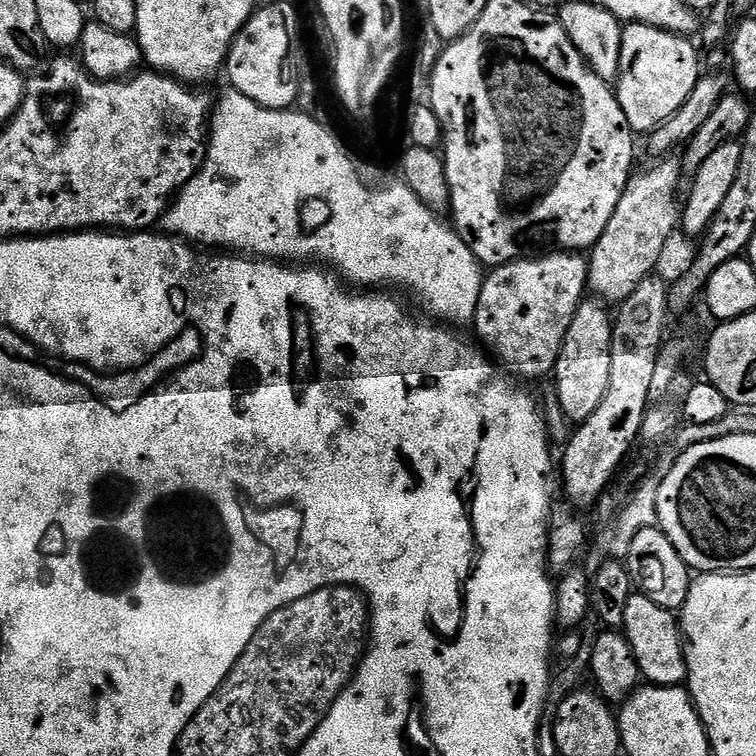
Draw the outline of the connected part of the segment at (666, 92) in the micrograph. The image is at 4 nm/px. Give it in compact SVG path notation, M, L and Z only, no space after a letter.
M629 23L622 34L622 58L620 59L620 72L614 81L614 91L618 102L622 106L622 114L630 122L633 133L651 134L662 122L666 122L676 113L678 106L690 98L690 90L700 80L700 56L696 53L697 45L687 36L678 36L674 32L667 32L649 24Z

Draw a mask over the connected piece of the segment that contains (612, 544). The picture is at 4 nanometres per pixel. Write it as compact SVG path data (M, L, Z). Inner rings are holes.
M732 408L718 422L708 422L705 426L697 424L683 425L679 427L673 438L661 445L662 450L657 454L652 466L653 469L639 482L632 498L628 504L621 510L617 516L613 528L606 527L597 537L591 539L589 548L585 551L582 567L590 578L593 578L606 561L617 560L625 561L629 554L629 546L634 540L638 531L650 529L658 526L657 522L657 502L658 490L661 489L661 484L666 480L667 475L674 468L674 462L681 457L681 454L686 449L690 449L695 444L701 444L706 441L716 441L718 438L737 436L738 434L746 434L750 431L748 425L747 409Z

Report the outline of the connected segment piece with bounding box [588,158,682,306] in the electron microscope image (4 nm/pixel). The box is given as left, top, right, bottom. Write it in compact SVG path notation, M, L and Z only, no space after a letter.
M660 158L655 161L653 168L645 172L637 171L628 181L626 190L618 202L618 210L614 210L614 218L610 218L606 230L602 230L602 238L590 249L588 260L588 288L591 289L601 301L616 306L634 290L638 290L638 282L642 278L653 275L656 271L658 254L662 254L662 246L666 246L666 238L670 238L682 224L682 190L680 194L680 164L672 158Z

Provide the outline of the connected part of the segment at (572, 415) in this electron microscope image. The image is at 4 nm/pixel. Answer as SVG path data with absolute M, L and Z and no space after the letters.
M588 298L581 302L574 314L574 322L570 322L570 330L566 330L566 342L562 342L562 350L558 354L558 362L554 369L554 394L562 406L565 421L572 423L573 420L573 425L576 426L590 418L594 410L598 410L598 402L602 402L602 394L606 394L606 386L610 386L614 316L608 311L609 305L596 298Z

